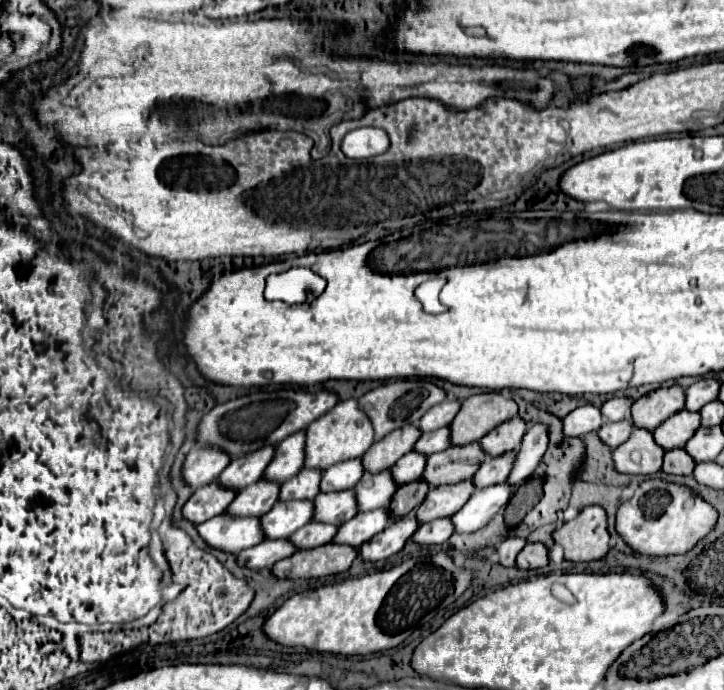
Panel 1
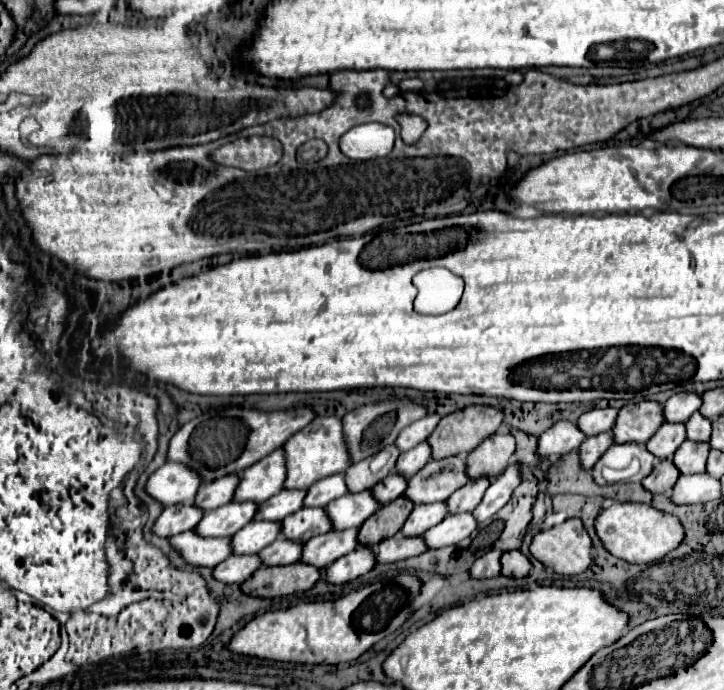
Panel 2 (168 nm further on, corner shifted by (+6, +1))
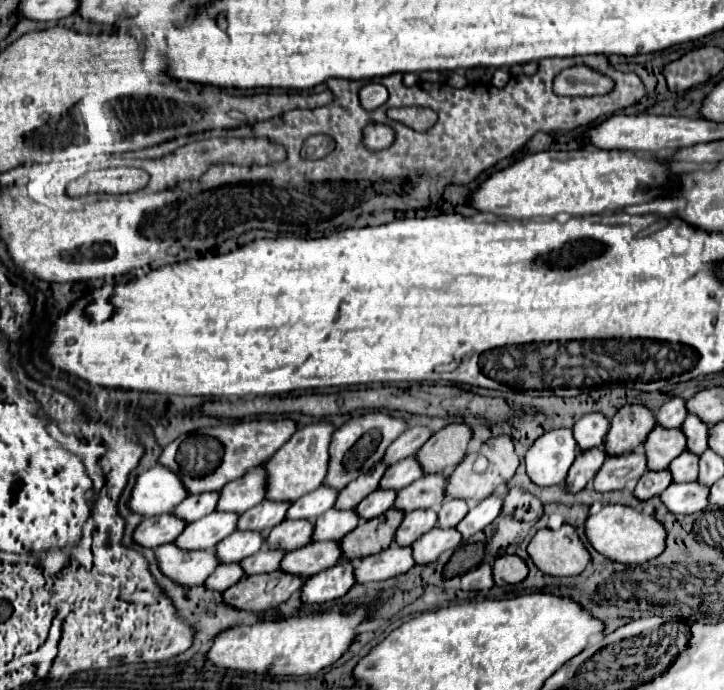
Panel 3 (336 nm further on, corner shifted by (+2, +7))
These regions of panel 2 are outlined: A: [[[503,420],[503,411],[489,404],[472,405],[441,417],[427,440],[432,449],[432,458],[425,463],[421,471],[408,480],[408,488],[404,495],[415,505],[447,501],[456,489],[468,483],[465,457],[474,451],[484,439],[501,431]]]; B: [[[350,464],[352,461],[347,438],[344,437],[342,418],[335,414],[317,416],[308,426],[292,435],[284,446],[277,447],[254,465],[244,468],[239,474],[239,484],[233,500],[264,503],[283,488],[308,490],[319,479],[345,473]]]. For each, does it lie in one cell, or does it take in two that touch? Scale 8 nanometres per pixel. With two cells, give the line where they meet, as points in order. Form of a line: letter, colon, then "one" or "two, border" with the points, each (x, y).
A: two, border (464, 457), (462, 455), (453, 455), (443, 458), (432, 458)
B: two, border (283, 446), (286, 469), (284, 487)

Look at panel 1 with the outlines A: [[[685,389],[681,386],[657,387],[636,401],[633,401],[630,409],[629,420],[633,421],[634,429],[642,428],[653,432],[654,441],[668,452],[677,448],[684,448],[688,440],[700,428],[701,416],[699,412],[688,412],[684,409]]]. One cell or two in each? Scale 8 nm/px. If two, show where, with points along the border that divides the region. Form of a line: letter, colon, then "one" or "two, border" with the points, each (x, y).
A: two, border (683, 409), (670, 415), (653, 431)

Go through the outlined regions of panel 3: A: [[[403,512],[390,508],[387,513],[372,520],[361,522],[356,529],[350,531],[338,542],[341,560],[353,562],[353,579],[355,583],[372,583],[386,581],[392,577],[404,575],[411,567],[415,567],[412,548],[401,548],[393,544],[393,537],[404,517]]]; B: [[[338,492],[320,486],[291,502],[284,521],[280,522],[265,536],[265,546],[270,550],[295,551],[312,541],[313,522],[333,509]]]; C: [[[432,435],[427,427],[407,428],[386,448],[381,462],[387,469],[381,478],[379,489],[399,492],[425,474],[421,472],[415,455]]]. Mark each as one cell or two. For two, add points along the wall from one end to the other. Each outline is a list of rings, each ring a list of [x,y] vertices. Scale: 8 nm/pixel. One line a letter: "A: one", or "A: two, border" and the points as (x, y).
A: two, border (392, 544), (379, 552), (353, 562)
B: two, border (285, 519), (304, 519), (312, 522)
C: two, border (414, 456), (406, 456), (387, 467)

